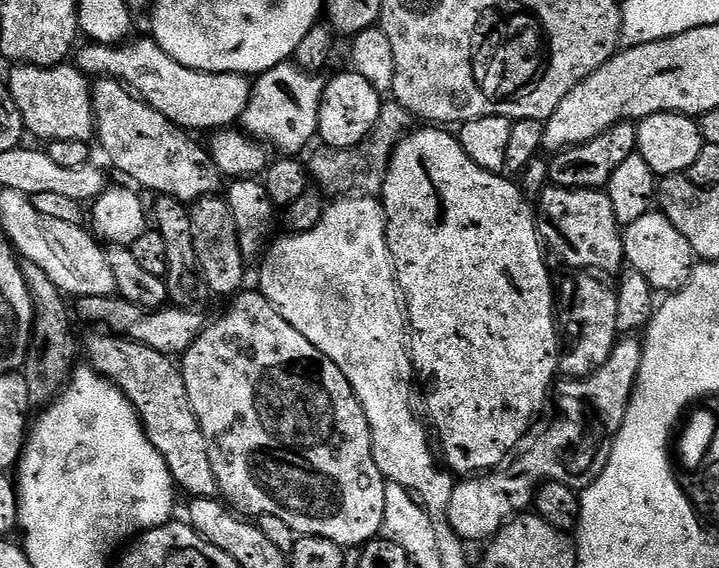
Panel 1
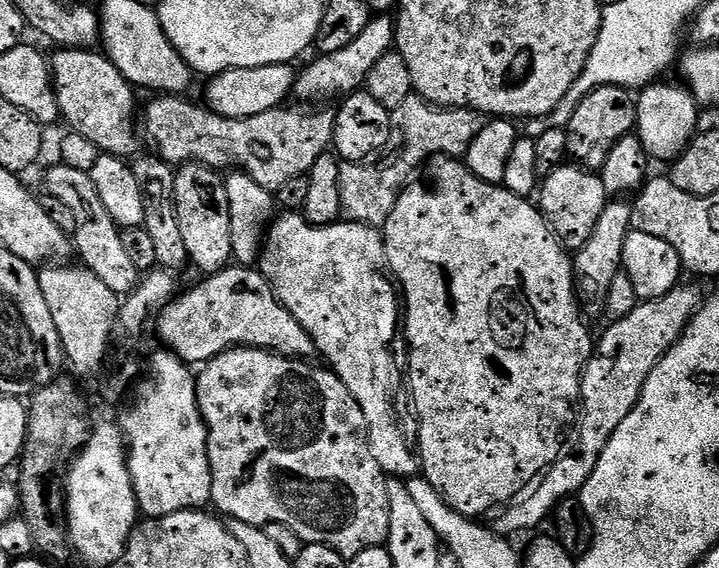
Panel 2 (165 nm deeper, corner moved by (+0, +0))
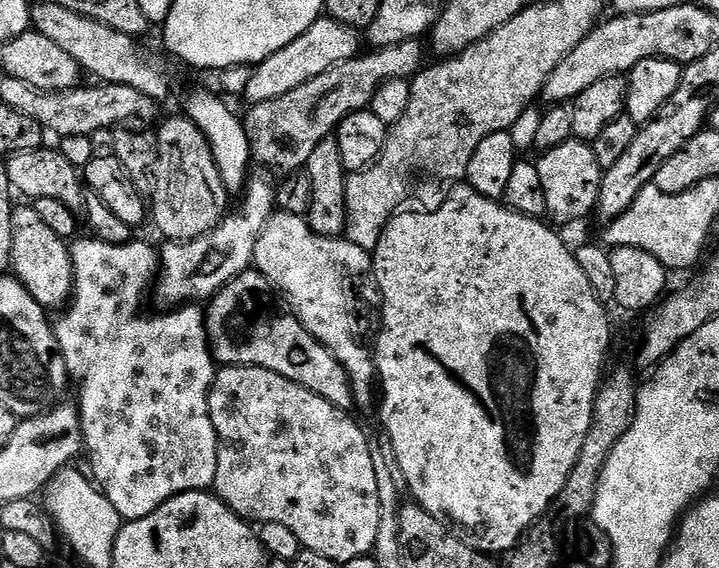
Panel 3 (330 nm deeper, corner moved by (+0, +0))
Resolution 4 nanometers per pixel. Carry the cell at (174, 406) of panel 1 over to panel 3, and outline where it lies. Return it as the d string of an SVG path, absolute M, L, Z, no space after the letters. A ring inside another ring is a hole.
M35 206L13 207L11 271L30 290L33 298L46 310L63 305L72 294L72 250L69 241L54 234Z

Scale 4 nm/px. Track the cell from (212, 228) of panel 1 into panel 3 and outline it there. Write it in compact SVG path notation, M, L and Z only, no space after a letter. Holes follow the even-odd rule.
M187 115L172 116L158 131L160 161L156 167L156 188L150 194L150 220L156 223L161 237L170 240L193 240L218 226L229 211L230 193L222 182L222 174L214 162L212 148L208 140L198 130L198 126Z

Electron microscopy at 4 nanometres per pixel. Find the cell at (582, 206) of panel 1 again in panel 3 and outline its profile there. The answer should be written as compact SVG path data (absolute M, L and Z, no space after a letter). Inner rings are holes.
M573 138L562 142L562 146L554 146L539 159L535 165L542 178L542 191L546 194L547 215L553 216L557 225L572 224L575 220L586 219L588 215L591 217L596 211L600 183L604 177L592 144Z

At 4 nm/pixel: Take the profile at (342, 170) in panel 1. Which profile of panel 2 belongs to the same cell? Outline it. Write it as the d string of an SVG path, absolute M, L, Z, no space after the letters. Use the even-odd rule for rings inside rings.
M415 94L408 96L402 106L391 109L391 113L396 156L390 157L385 164L349 160L340 165L343 215L349 221L369 224L377 230L383 229L402 189L413 179L411 176L423 160L428 162L439 156L463 157L470 142L480 133L482 127L481 113L473 112L471 108L437 108L435 104L429 104Z

